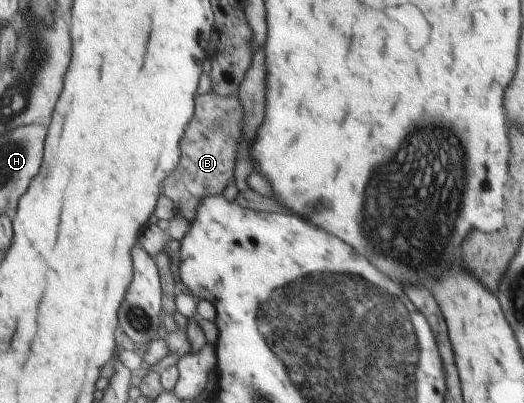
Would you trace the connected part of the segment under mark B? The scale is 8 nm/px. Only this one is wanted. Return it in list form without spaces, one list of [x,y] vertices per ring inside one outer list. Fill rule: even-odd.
[[[208,92],[198,97],[198,105],[194,105],[194,121],[190,121],[186,137],[182,137],[182,161],[178,161],[178,169],[174,169],[172,177],[166,177],[166,185],[162,185],[172,201],[174,213],[184,217],[186,221],[192,219],[200,201],[200,197],[190,195],[220,194],[226,184],[234,183],[232,177],[234,153],[241,134],[239,132],[241,124],[242,111],[237,95],[222,98]]]

